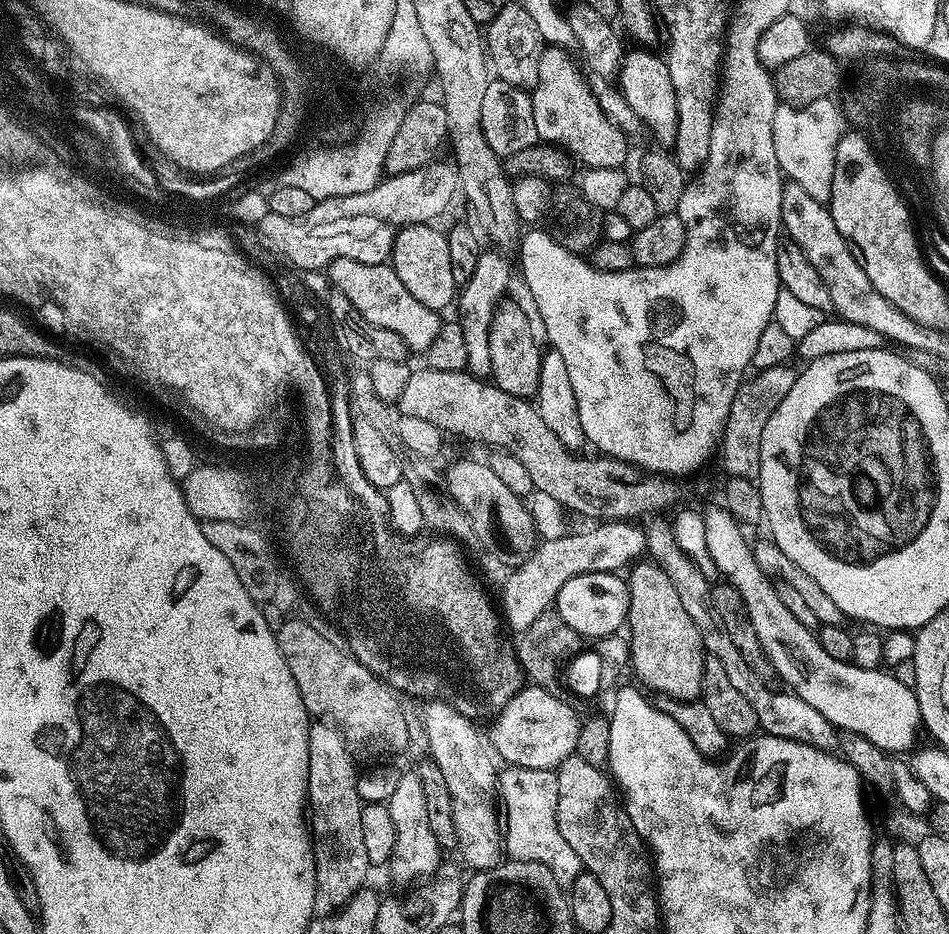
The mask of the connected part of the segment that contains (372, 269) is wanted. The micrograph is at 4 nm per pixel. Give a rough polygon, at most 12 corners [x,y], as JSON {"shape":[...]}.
{"shape":[[391,263],[329,264],[331,287],[413,353],[438,338],[422,306]]}

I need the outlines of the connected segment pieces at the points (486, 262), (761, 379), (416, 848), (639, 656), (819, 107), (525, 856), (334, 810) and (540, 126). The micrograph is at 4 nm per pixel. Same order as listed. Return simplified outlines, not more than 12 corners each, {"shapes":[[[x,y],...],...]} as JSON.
{"shapes":[[[481,251],[458,292],[467,371],[492,374],[490,328],[514,276]],[[779,364],[749,375],[722,437],[728,476],[759,481],[762,430],[794,386]],[[401,771],[386,805],[396,830],[390,861],[407,882],[442,862],[419,771]],[[655,562],[626,576],[626,636],[641,685],[696,700],[706,655]],[[835,99],[777,103],[780,171],[828,203],[846,131]],[[555,771],[497,775],[505,853],[565,890],[584,867],[558,830]],[[336,724],[308,729],[316,886],[369,883],[357,761]],[[545,46],[530,95],[539,139],[584,168],[624,168],[606,118],[565,48]]]}

